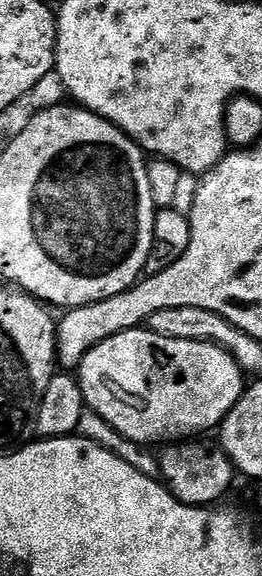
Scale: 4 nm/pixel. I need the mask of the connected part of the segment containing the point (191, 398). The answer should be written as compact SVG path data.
M139 328L137 330L125 330L116 336L112 336L108 340L104 340L100 344L96 344L96 348L92 348L84 356L82 365L77 367L76 377L78 383L82 386L82 394L86 398L86 405L93 413L98 414L104 420L108 420L108 424L112 424L112 428L116 428L126 438L130 438L139 444L151 444L150 442L162 442L161 444L174 444L179 440L190 440L195 436L202 436L205 430L221 427L223 420L228 416L228 412L232 412L232 408L240 400L244 389L244 371L238 362L226 349L222 346L216 346L212 342L197 342L196 340L188 340L187 338L169 338L168 336L160 336L156 332L152 332L148 328Z

